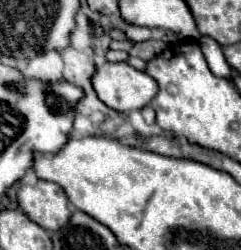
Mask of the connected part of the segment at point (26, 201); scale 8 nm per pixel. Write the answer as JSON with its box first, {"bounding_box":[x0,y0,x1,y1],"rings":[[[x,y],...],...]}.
{"bounding_box":[17,180,71,230],"rings":[[[37,180],[37,184],[23,184],[17,192],[17,202],[21,210],[41,228],[59,230],[71,218],[69,200],[61,186],[47,180]]]}

